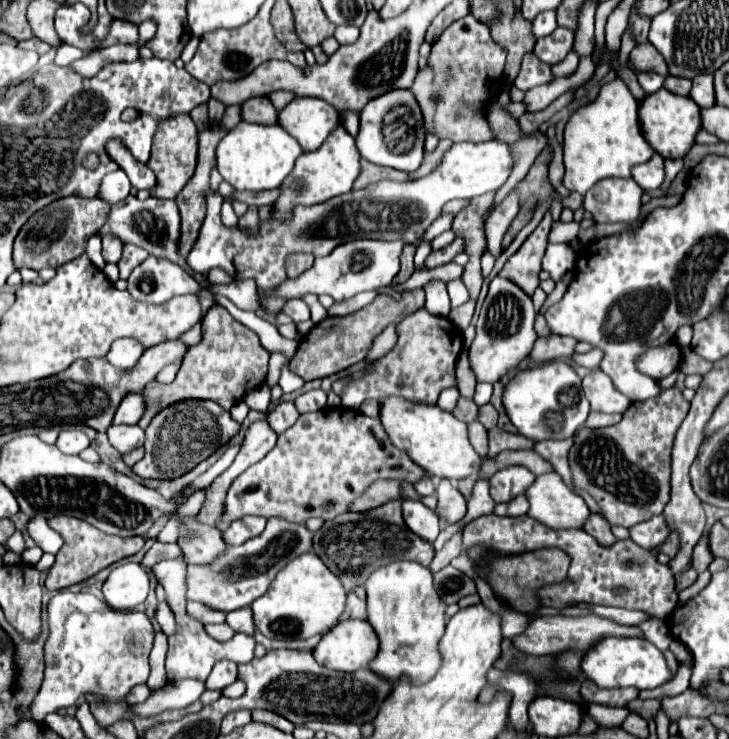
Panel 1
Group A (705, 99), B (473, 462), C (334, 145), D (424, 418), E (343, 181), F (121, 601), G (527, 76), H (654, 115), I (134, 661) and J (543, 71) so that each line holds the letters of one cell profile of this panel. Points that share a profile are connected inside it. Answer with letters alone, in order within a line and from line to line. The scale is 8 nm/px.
A
B D
C E
F
G J
H
I

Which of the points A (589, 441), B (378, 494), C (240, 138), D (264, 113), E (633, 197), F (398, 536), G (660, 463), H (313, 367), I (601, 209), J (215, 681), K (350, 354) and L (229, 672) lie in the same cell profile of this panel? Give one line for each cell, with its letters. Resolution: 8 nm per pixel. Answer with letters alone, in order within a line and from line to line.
A G
B
C
D
E I
F
H K
J L

